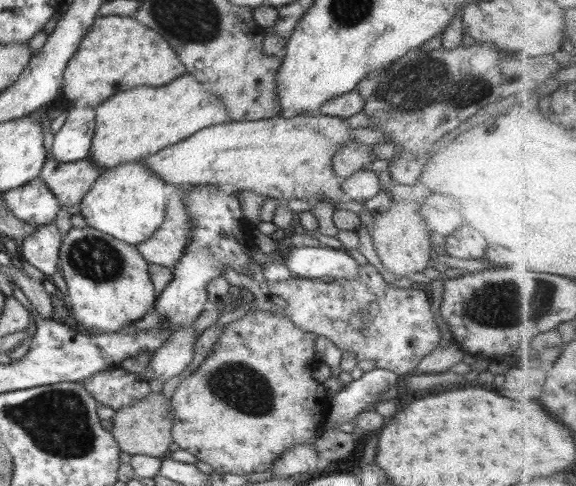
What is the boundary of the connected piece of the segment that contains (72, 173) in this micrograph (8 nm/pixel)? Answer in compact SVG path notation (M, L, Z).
M38 115L39 123L43 127L43 146L47 150L45 164L39 172L39 178L47 188L55 194L61 206L75 206L91 190L97 177L105 170L89 159L73 162L57 162L51 156L54 135L50 131L51 118L47 115Z

